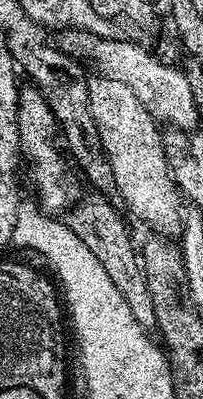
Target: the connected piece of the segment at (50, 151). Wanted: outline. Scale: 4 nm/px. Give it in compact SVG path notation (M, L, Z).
M23 87L19 91L19 147L26 162L28 159L31 163L35 189L39 192L38 204L48 214L62 214L76 200L77 192L75 193L67 178L68 158L61 152L61 145L57 140L55 116L49 103L43 98L42 91L36 87Z

